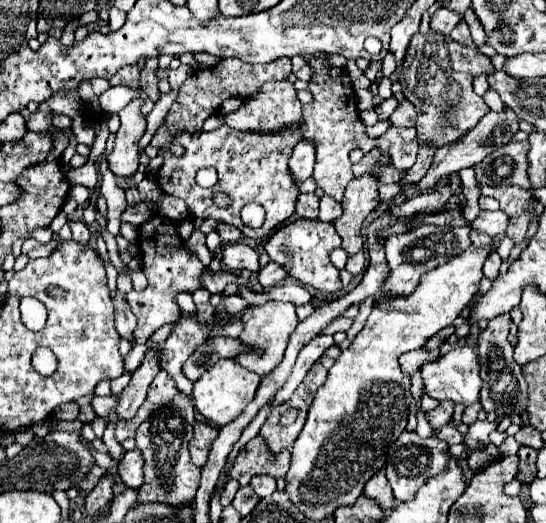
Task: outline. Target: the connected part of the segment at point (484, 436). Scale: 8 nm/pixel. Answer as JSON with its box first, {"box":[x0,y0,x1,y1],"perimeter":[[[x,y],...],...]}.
{"box":[464,420,498,454],"perimeter":[[[476,420],[470,428],[468,434],[464,436],[464,446],[466,454],[470,454],[474,448],[482,448],[488,444],[488,434],[494,432],[498,422],[488,422],[488,420]]]}

